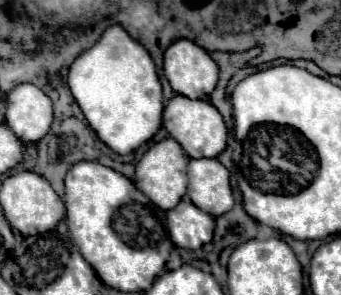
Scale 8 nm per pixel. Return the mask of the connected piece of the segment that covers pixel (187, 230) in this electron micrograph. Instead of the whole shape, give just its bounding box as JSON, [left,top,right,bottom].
[168,197,214,249]

